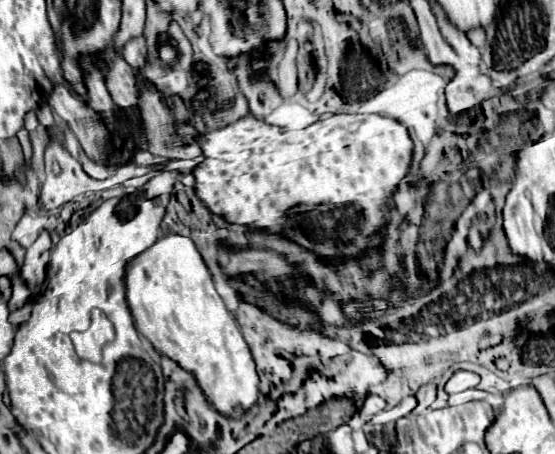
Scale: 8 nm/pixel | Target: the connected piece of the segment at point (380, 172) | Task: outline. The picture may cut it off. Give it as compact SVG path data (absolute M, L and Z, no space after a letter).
M335 114L311 124L295 136L285 136L277 126L245 116L225 128L197 134L195 144L201 146L205 156L205 160L193 170L197 178L195 190L211 212L223 216L231 224L257 226L270 234L282 228L285 237L297 240L296 244L299 244L301 234L293 223L294 218L287 217L289 212L313 210L321 204L355 204L359 212L387 208L385 200L395 190L395 184L407 174L413 150L407 128L393 118L379 114Z

